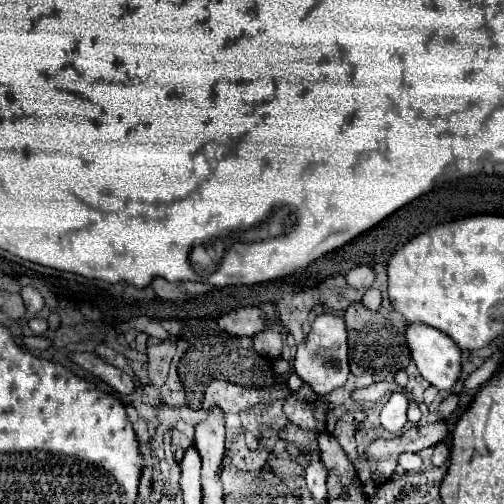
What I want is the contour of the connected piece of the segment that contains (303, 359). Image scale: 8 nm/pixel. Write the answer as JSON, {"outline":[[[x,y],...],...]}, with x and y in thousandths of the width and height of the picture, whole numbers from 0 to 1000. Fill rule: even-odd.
{"outline":[[[639,619],[619,639],[619,655],[591,683],[583,710],[587,742],[619,766],[619,774],[635,786],[655,782],[663,770],[679,766],[694,742],[690,734],[690,683],[687,683],[687,647],[683,635],[659,619]]]}

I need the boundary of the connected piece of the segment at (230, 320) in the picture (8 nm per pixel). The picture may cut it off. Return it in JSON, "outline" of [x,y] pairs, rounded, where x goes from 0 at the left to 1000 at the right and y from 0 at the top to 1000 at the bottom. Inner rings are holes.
{"outline":[[[484,607],[472,615],[460,615],[433,631],[433,647],[464,667],[504,667],[524,643],[524,623],[516,611]]]}

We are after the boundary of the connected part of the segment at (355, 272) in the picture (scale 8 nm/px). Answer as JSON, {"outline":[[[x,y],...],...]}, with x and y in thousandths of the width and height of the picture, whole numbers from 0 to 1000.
{"outline":[[[710,528],[710,532],[698,532],[690,544],[687,544],[687,556],[694,567],[702,571],[718,571],[718,567],[734,567],[742,560],[742,536],[730,532],[730,528]]]}

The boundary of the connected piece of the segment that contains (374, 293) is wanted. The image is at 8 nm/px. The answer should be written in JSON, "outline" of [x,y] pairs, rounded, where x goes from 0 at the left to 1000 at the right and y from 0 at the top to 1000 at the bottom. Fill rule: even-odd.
{"outline":[[[730,571],[718,587],[718,603],[730,615],[746,615],[754,607],[754,599],[758,599],[758,587],[754,587],[754,575],[746,575],[746,571]]]}

